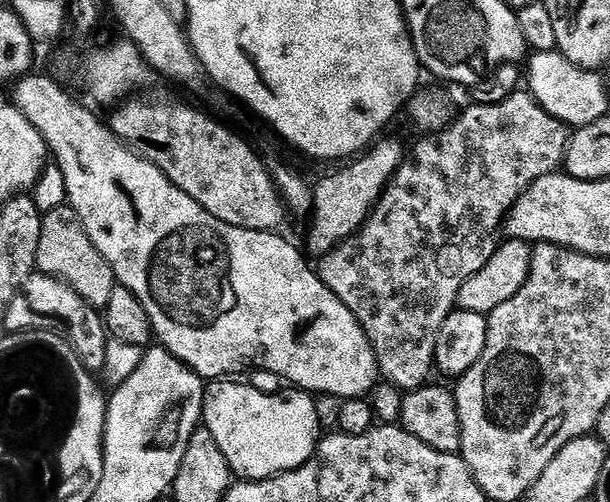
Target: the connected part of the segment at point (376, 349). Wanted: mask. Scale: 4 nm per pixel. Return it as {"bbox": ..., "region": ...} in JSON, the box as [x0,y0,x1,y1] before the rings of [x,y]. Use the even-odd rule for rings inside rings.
{"bbox":[319,89,571,393],"region":[[[519,89],[511,97],[507,97],[507,101],[499,101],[499,105],[469,105],[469,108],[458,119],[456,116],[448,127],[421,138],[425,139],[419,140],[414,145],[413,151],[411,147],[406,154],[399,169],[385,186],[381,199],[370,211],[369,219],[361,226],[361,230],[352,239],[342,241],[331,254],[324,256],[320,260],[321,267],[319,266],[323,285],[327,285],[327,289],[331,289],[331,293],[335,293],[335,297],[339,297],[339,301],[343,301],[347,309],[351,309],[351,313],[357,318],[366,337],[369,338],[369,344],[373,346],[373,352],[377,358],[380,378],[384,382],[394,383],[405,393],[424,387],[430,382],[429,374],[434,374],[435,371],[433,362],[435,337],[439,329],[443,329],[443,321],[447,321],[449,314],[457,307],[459,289],[463,289],[464,283],[475,273],[479,273],[479,269],[483,269],[483,265],[487,265],[487,261],[493,256],[495,250],[493,238],[502,230],[505,217],[515,205],[515,201],[519,201],[522,193],[535,181],[539,181],[539,177],[554,174],[564,164],[565,151],[569,147],[571,138],[571,128],[569,124],[551,117],[551,113],[547,113],[547,109],[540,107],[528,90]]]}

